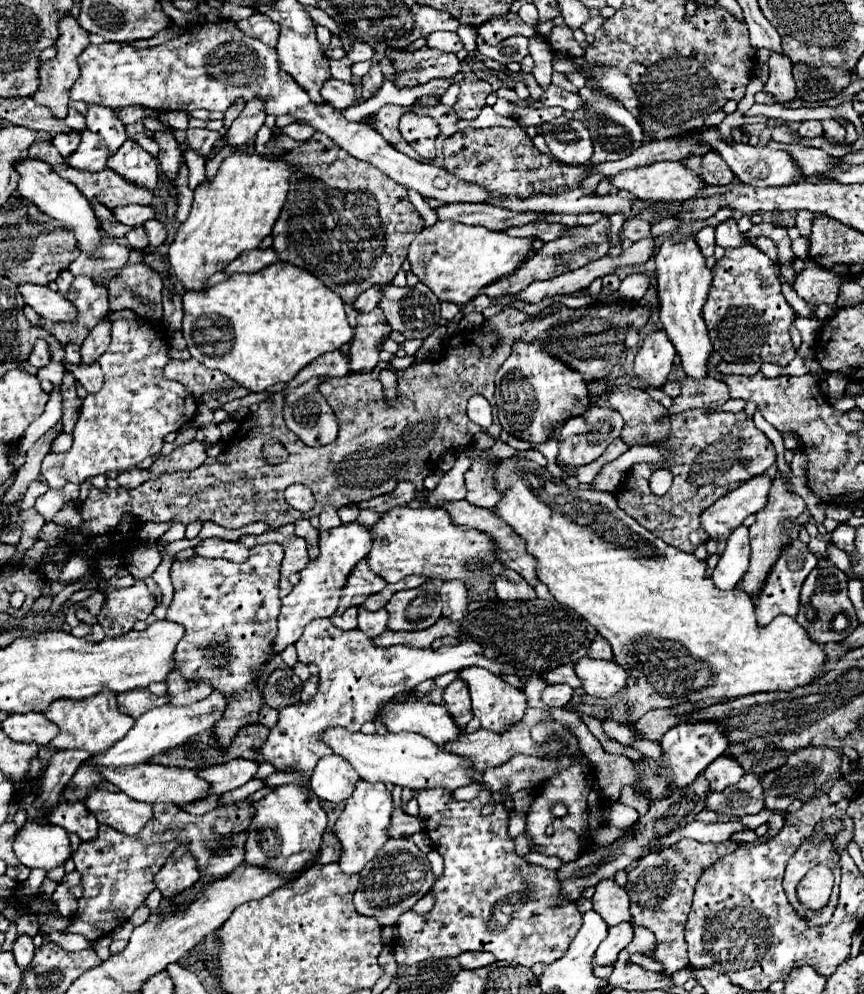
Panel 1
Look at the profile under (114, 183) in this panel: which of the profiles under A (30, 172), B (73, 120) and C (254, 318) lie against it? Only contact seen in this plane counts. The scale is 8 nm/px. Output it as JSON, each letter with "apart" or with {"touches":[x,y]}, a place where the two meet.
{"A":{"touches":[72,183]},"B":"apart","C":"apart"}

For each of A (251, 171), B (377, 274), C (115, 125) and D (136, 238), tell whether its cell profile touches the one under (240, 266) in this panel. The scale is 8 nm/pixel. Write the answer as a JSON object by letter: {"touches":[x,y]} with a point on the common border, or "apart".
{"A":{"touches":[238,256]},"B":{"touches":[275,253]},"C":"apart","D":"apart"}

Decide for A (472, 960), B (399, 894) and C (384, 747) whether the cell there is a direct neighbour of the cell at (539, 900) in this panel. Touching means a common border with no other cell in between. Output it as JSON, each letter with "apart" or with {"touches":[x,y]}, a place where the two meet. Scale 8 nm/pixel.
{"A":{"touches":[480,951]},"B":{"touches":[402,914]},"C":{"touches":[434,788]}}

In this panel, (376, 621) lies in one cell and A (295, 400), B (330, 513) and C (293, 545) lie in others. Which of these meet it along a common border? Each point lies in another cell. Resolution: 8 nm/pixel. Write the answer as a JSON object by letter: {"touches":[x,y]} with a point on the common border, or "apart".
{"A":"apart","B":"apart","C":"apart"}

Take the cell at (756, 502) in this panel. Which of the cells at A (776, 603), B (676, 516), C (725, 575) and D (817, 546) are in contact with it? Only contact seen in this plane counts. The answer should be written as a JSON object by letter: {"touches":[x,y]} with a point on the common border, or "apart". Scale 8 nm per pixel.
{"A":"apart","B":{"touches":[720,498]},"C":{"touches":[728,538]},"D":"apart"}

